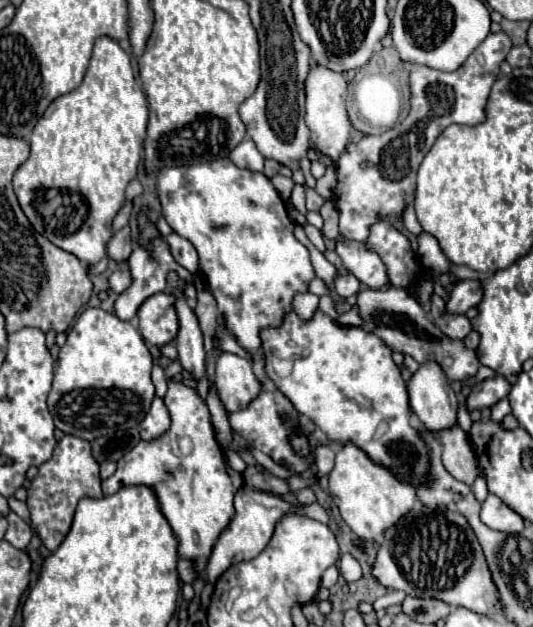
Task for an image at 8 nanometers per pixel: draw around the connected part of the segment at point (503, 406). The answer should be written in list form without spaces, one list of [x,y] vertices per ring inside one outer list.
[[[503,398],[503,400],[499,400],[493,408],[491,408],[491,418],[493,420],[503,420],[507,414],[511,414],[512,409],[509,406],[509,400],[507,398]]]

